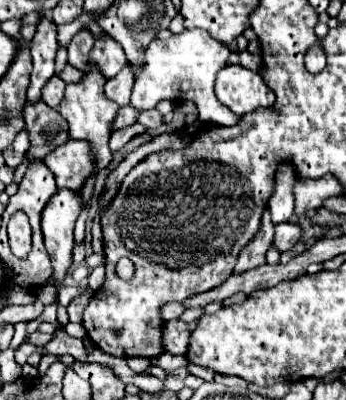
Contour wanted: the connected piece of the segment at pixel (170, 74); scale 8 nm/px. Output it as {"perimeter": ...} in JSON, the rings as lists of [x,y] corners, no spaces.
{"perimeter":[[[185,29],[183,33],[179,35],[173,35],[169,39],[153,39],[149,43],[149,47],[145,49],[145,63],[143,67],[135,67],[133,63],[127,63],[131,65],[131,69],[135,69],[135,85],[133,85],[133,91],[131,91],[131,105],[135,109],[155,109],[155,105],[163,99],[171,101],[171,103],[181,103],[181,101],[191,101],[195,103],[197,111],[199,111],[199,119],[203,123],[217,123],[217,125],[235,125],[239,121],[239,117],[235,113],[231,113],[225,105],[219,103],[219,99],[215,97],[215,91],[213,91],[213,85],[215,85],[215,73],[229,63],[229,49],[215,41],[213,37],[209,37],[207,31],[203,29]]]}

